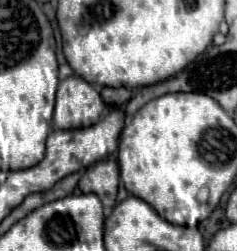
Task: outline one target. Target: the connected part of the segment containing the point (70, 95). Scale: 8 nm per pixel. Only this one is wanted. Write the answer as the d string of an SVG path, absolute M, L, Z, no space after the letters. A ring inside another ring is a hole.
M79 75L63 79L57 87L53 129L81 129L95 125L105 111L101 95Z

